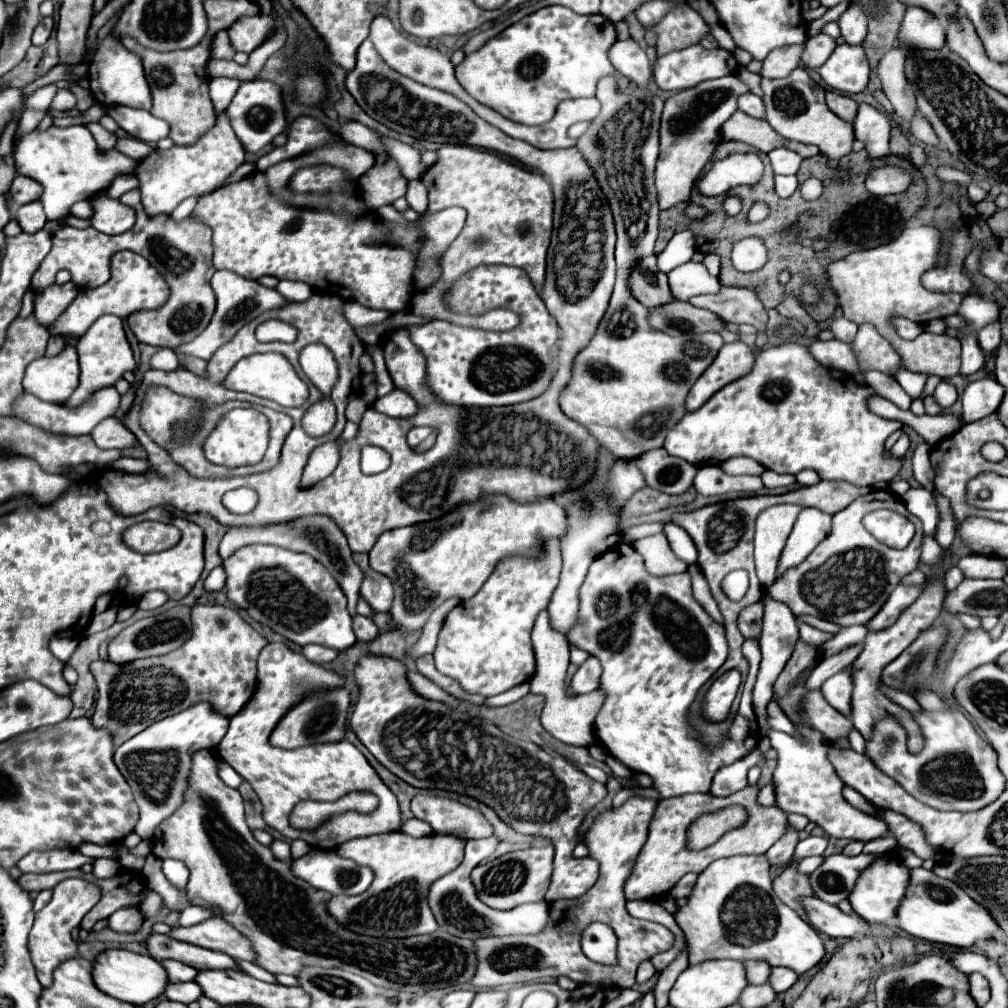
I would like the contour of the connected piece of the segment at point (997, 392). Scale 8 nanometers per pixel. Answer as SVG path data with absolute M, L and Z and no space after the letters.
M993 379L969 383L961 395L963 423L979 421L997 411L1005 389Z

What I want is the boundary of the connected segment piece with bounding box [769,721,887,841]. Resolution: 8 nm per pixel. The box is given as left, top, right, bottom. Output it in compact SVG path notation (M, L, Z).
M803 721L795 723L795 729L799 731L799 737L769 731L771 747L777 751L777 769L773 775L777 791L777 807L781 807L785 813L805 815L809 821L821 825L831 837L847 837L859 841L871 841L883 837L887 833L887 825L883 819L867 815L851 807L843 799L841 795L843 781L839 779L839 775L835 775L835 769L827 759L827 739L823 739L823 735L819 735L813 727L807 727L807 723Z

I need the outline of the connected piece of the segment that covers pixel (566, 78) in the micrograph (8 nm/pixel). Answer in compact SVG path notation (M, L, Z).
M551 5L523 17L519 23L507 27L501 35L487 41L479 51L467 55L465 61L455 69L455 75L471 97L493 107L507 119L523 125L543 125L551 121L561 101L571 97L595 97L599 79L615 75L615 67L611 67L611 59L607 57L607 51L615 41L615 27L609 19L603 19L603 15L579 15L563 5Z

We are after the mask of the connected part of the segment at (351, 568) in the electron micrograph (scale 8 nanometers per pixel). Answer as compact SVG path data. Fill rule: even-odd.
M305 515L305 519L293 519L291 523L275 523L275 525L267 525L267 527L231 527L221 541L219 555L223 559L227 559L239 547L253 545L253 543L269 543L269 545L277 545L277 547L283 547L289 551L307 553L313 559L317 559L319 563L323 563L325 567L327 567L327 563L331 565L331 575L335 577L335 581L343 589L343 593L349 601L347 609L353 615L355 605L357 605L357 597L359 597L359 587L363 581L363 573L351 559L351 549L347 545L347 539L343 535L337 535L337 531L339 531L339 525L329 515Z

